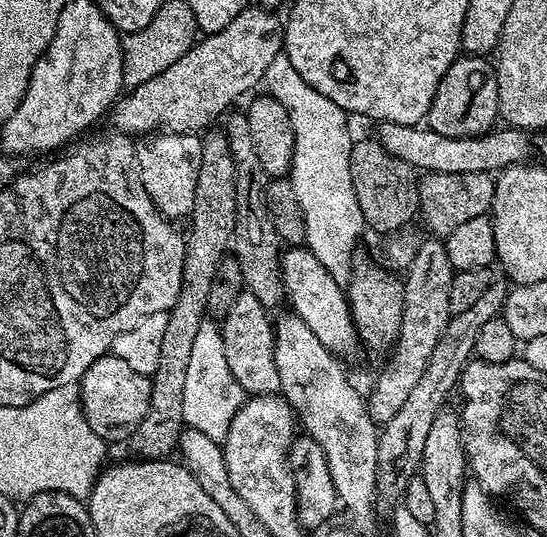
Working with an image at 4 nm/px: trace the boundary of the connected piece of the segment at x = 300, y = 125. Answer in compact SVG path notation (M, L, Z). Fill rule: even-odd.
M282 52L273 58L267 71L263 75L266 91L281 102L287 109L289 120L293 125L294 154L291 159L289 179L295 195L303 210L305 232L305 246L310 250L317 262L329 271L339 287L345 288L351 283L353 271L353 250L366 224L361 208L357 205L356 191L353 190L352 174L349 169L349 156L352 154L354 137L349 130L349 116L343 108L337 106L332 99L326 98L320 91L309 86L301 74L294 69L286 53Z

